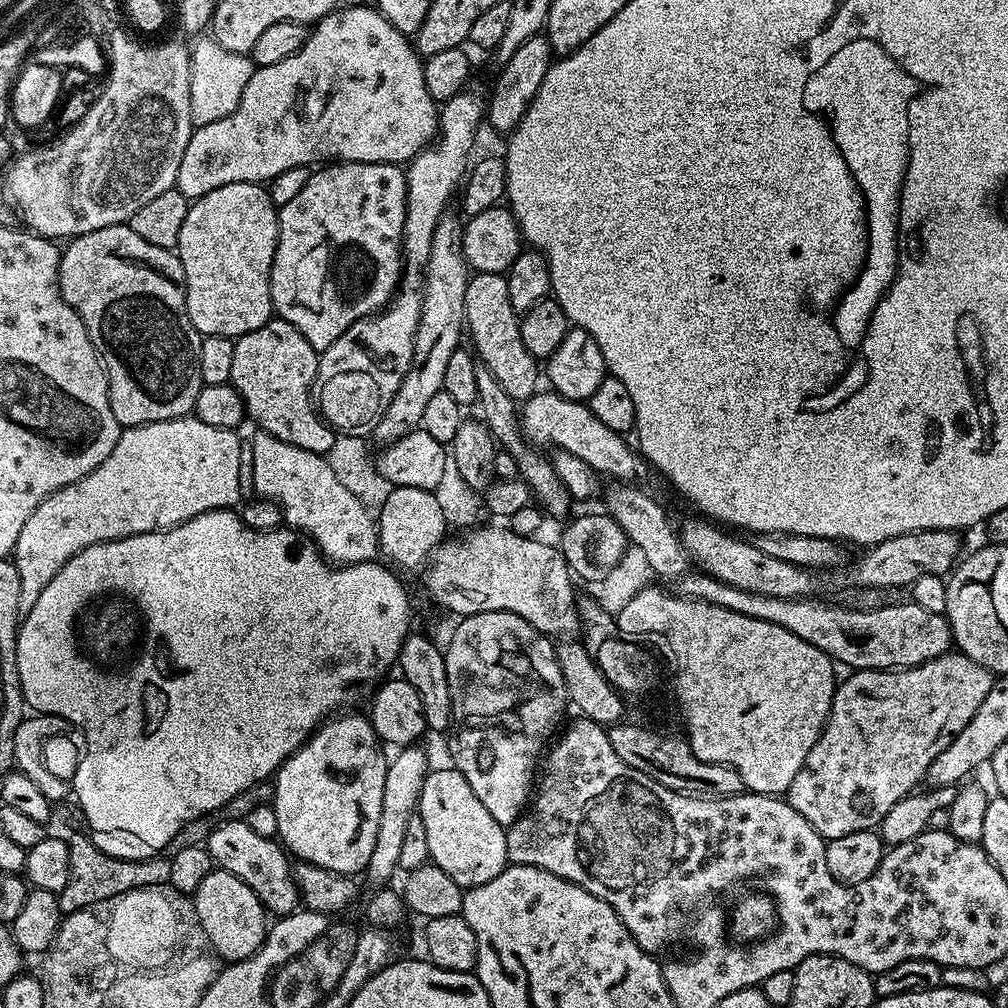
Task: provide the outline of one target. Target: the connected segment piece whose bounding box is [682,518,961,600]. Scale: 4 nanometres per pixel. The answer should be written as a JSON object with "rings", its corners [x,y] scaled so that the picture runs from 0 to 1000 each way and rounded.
{"rings":[[[690,515],[694,516],[681,517],[679,524],[677,520],[677,535],[684,553],[689,559],[691,556],[694,559],[691,561],[702,570],[724,581],[732,581],[732,585],[744,585],[748,589],[760,589],[764,593],[781,595],[810,593],[817,589],[820,583],[837,583],[840,579],[845,583],[900,584],[911,573],[919,570],[936,572],[943,568],[953,551],[951,536],[953,533],[949,529],[941,524],[915,526],[879,534],[875,538],[864,541],[860,546],[854,547],[857,549],[850,556],[848,553],[840,563],[834,562],[828,565],[807,565],[788,562],[788,558],[776,558],[773,554],[767,554],[765,550],[756,550],[756,546],[752,546],[752,542],[748,542],[745,535],[733,536],[732,533],[725,532],[730,530],[701,515]]]}

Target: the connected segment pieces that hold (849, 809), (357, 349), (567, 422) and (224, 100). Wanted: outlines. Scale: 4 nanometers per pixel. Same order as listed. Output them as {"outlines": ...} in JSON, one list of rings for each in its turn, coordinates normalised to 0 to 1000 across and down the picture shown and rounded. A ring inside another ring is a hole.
{"outlines":[[[[941,645],[937,651],[927,653],[918,659],[909,659],[905,663],[888,665],[858,663],[846,666],[841,670],[845,671],[839,672],[838,675],[836,672],[830,678],[829,688],[823,700],[823,708],[817,718],[815,728],[812,732],[812,736],[808,736],[808,744],[804,744],[804,748],[800,748],[800,756],[796,760],[796,764],[792,764],[792,768],[788,768],[788,776],[784,776],[780,787],[782,798],[788,800],[788,804],[792,804],[792,808],[796,808],[796,812],[800,812],[800,815],[804,815],[804,819],[808,819],[808,823],[813,829],[816,829],[818,834],[836,831],[838,827],[860,825],[873,818],[879,812],[880,805],[893,793],[904,787],[910,781],[908,778],[912,774],[916,775],[920,771],[923,756],[927,756],[927,752],[931,752],[931,748],[935,748],[935,744],[938,744],[938,740],[942,740],[942,736],[952,727],[954,720],[958,720],[958,716],[962,716],[962,712],[966,712],[966,704],[970,704],[970,700],[974,700],[974,692],[978,692],[978,688],[982,688],[986,678],[985,668],[970,661],[970,657],[966,657],[951,645]]],[[[402,269],[388,304],[351,319],[335,339],[316,350],[313,379],[315,408],[334,430],[364,434],[375,423],[391,391],[395,391],[395,383],[399,383],[399,375],[403,375],[409,362],[411,335],[419,312],[418,286],[418,271]]],[[[536,387],[519,398],[516,423],[529,441],[544,440],[548,444],[563,446],[570,453],[577,454],[596,473],[607,472],[603,474],[611,478],[635,478],[645,468],[644,461],[634,447],[628,441],[626,444],[616,430],[605,427],[605,423],[600,423],[598,419],[593,419],[582,400],[563,397],[550,388]]],[[[209,38],[198,40],[194,45],[189,45],[190,64],[188,65],[188,113],[191,124],[207,123],[216,121],[216,117],[224,117],[234,106],[240,97],[240,89],[244,81],[248,81],[252,70],[249,55],[241,52],[229,52]]]]}

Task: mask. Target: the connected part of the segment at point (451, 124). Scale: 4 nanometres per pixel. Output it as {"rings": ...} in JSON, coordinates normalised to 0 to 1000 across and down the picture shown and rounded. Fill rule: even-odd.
{"rings":[[[461,89],[450,93],[450,97],[439,100],[435,111],[435,130],[433,138],[418,149],[403,164],[403,220],[401,221],[401,240],[399,243],[399,262],[402,267],[420,268],[427,256],[427,240],[431,240],[431,228],[437,215],[445,209],[444,201],[453,193],[462,175],[460,158],[468,151],[468,138],[472,126],[482,115],[482,99],[478,94]]]}

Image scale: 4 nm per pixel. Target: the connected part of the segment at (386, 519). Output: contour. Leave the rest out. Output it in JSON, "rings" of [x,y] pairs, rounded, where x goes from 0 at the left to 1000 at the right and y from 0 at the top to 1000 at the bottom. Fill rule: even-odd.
{"rings":[[[390,483],[382,500],[375,505],[376,547],[382,557],[390,556],[385,558],[394,564],[420,564],[441,535],[440,526],[442,519],[432,487]]]}

